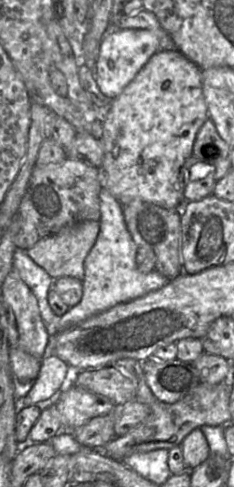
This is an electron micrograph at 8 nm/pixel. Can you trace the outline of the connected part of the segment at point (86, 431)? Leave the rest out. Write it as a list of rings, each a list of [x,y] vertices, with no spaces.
[[[112,412],[92,418],[84,425],[71,431],[74,438],[84,447],[102,449],[116,437]]]

